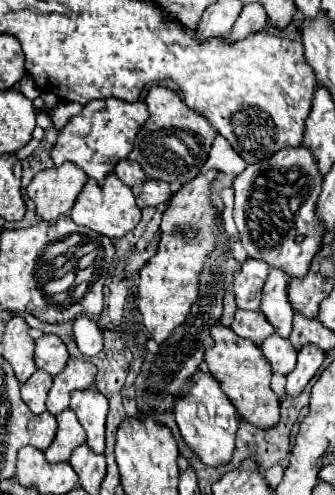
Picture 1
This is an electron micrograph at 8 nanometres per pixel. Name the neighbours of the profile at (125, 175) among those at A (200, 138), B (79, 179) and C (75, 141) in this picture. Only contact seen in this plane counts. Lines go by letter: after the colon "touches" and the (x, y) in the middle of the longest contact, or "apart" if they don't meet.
A: touches (140, 166)
B: apart
C: touches (118, 162)

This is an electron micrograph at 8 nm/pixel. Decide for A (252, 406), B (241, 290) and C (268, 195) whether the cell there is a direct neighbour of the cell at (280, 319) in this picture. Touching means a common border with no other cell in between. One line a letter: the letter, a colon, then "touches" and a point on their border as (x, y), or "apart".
A: apart
B: touches (262, 288)
C: touches (281, 271)

